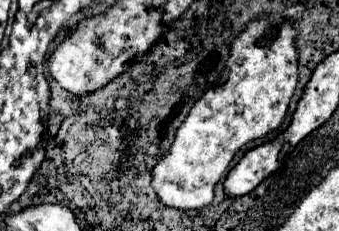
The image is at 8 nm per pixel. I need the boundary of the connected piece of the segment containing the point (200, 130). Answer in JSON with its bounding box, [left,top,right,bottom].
[152,16,298,210]

